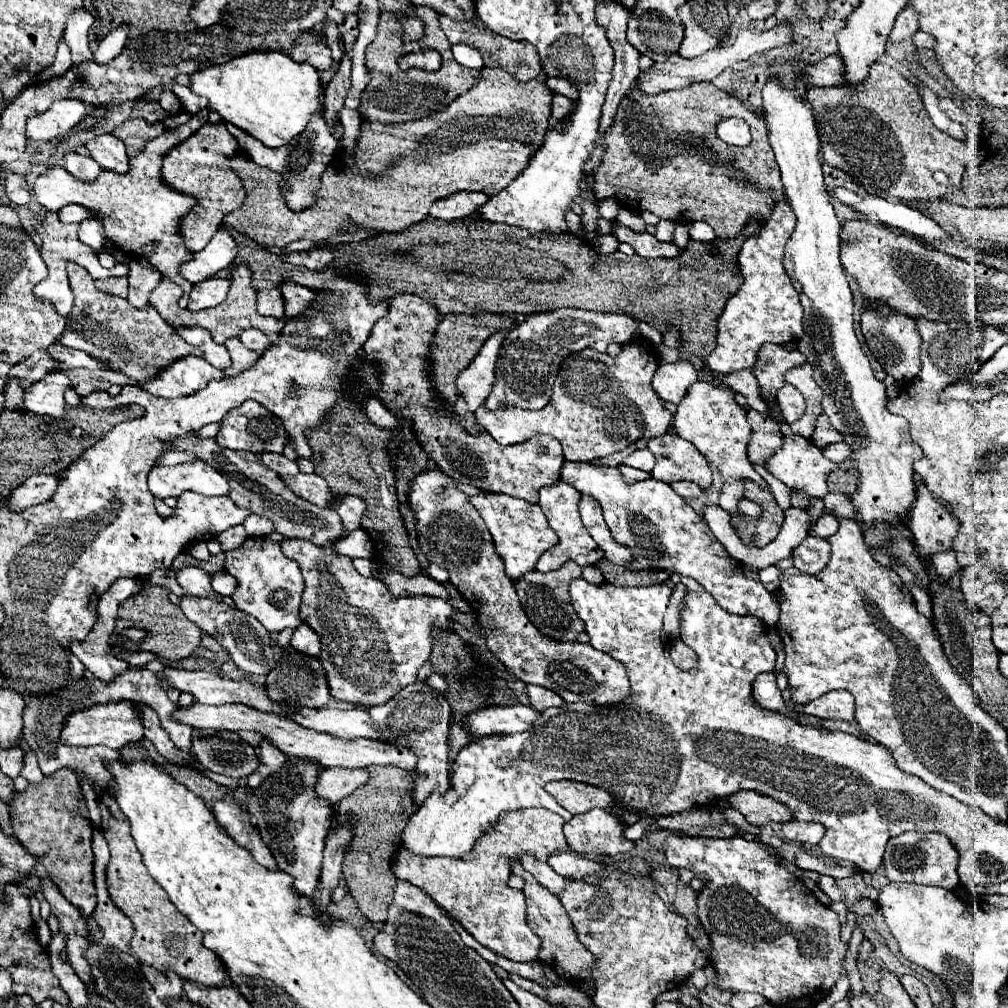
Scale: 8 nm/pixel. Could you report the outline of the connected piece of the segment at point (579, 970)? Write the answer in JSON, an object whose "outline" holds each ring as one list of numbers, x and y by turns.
{"outline":[[511,861,511,873,513,875,521,875,525,885,523,885,523,895,525,895,525,903,527,903,527,925,533,929,533,933,541,939,541,949,539,949,539,957,541,961,553,965,553,967,561,967,571,975,573,985,583,983,583,981,591,981,591,967,593,967,593,957,589,955,589,951,585,951,585,947,581,943,577,943,577,935,573,933,573,925,569,923,569,917,565,915,565,909,561,907,559,899,545,889,531,873,527,873,519,861]]}

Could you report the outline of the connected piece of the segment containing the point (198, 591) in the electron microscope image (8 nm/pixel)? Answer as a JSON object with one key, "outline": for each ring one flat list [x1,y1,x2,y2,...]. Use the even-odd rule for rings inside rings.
{"outline":[[183,567,181,571,177,571,177,583,195,597,211,597,217,601,223,601,223,597,219,593,215,593,211,589,211,575,205,573,199,567]]}

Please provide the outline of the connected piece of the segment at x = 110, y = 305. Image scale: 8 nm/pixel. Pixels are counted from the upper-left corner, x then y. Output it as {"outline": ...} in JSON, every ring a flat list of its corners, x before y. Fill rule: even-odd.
{"outline":[[69,263,69,283,75,295,73,311,67,317,65,331,61,335,61,343,71,349,85,351,93,359,105,363,109,369,119,371,139,383,151,381,159,371,183,359,187,355,203,357,203,353,185,343,173,327,169,327,155,307,135,309,129,305,127,299,109,295,105,291,97,291,93,277,85,271,85,267,77,263]]}

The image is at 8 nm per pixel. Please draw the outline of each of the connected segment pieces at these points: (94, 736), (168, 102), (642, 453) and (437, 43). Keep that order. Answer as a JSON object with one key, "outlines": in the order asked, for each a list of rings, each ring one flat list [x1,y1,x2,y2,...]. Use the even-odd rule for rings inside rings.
{"outlines":[[[119,701,119,703,109,703,109,705,95,705,85,711,77,711,69,715,63,731,61,731,61,741,65,745,79,745,79,747,89,747,89,745,107,745,111,749,121,749,131,743,143,741,143,717,141,711,133,705,133,701]],[[163,91,161,93,161,99,159,99,159,103,169,111,169,113,173,113,173,115,177,115,179,113,179,109,181,109,181,103,179,103,179,99,171,93,171,91]],[[645,447,645,449,633,451,633,453,625,459,625,463,631,465,631,467,635,467,635,469,643,469,643,471,651,473,653,467,655,467,655,457,653,457,653,453]],[[415,7,417,15,425,19,425,39,419,39,417,43,401,43,401,23,397,23,397,15,389,15,387,11,381,13,377,37,373,43,369,43,365,55,367,55,367,67,371,73,371,83,365,89,359,113,365,121,379,121,379,123,407,123,415,121,427,115,433,115,437,111,443,111,451,101,455,101,459,95,467,93,471,85,481,77,479,69,467,69,459,67,459,63,451,55,451,43,445,39,445,33,439,27,439,15,433,9,427,7],[421,49,437,49,443,57,443,65,435,73,427,73,421,69,401,71,399,69,399,57,405,53,421,51]]]}

